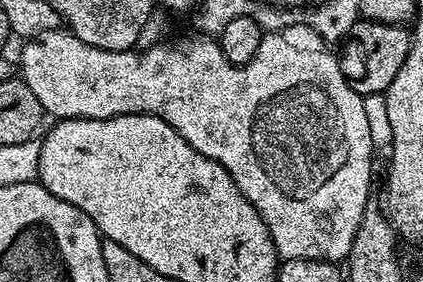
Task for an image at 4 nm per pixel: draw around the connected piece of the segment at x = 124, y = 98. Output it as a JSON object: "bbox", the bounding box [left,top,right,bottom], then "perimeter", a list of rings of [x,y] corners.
{"bbox":[20,23,376,262],"perimeter":[[[295,23],[290,26],[284,26],[283,29],[263,32],[262,42],[260,43],[260,51],[256,51],[256,55],[252,55],[252,59],[243,65],[233,65],[228,63],[228,59],[224,59],[224,51],[218,46],[217,40],[202,39],[206,41],[178,41],[175,45],[162,45],[163,43],[155,43],[149,47],[143,48],[141,51],[134,49],[125,49],[124,51],[108,51],[100,47],[92,47],[88,43],[84,43],[81,39],[69,31],[61,31],[59,28],[48,31],[44,35],[27,40],[26,45],[22,49],[22,69],[20,65],[20,77],[25,81],[26,86],[32,91],[32,95],[36,95],[36,99],[40,99],[40,107],[43,114],[49,115],[54,119],[65,119],[68,117],[83,117],[84,119],[108,119],[109,117],[119,117],[120,115],[128,115],[129,113],[147,113],[153,117],[164,119],[164,123],[168,123],[171,127],[185,139],[190,146],[200,155],[204,155],[208,159],[212,159],[216,163],[220,163],[220,167],[224,167],[224,171],[228,171],[228,175],[232,175],[232,179],[236,183],[236,187],[240,187],[240,191],[244,195],[244,199],[248,203],[252,203],[252,207],[256,207],[256,211],[264,219],[264,223],[268,227],[268,231],[272,235],[272,243],[274,249],[278,252],[279,258],[282,259],[324,259],[325,261],[345,262],[349,258],[352,251],[352,239],[356,239],[356,231],[360,227],[360,219],[366,213],[370,201],[370,176],[374,173],[374,157],[376,146],[372,139],[372,131],[368,131],[368,115],[364,115],[364,103],[362,102],[363,94],[356,92],[348,83],[346,74],[342,72],[342,63],[337,52],[334,53],[326,46],[326,41],[313,29],[310,25],[301,25]]]}

